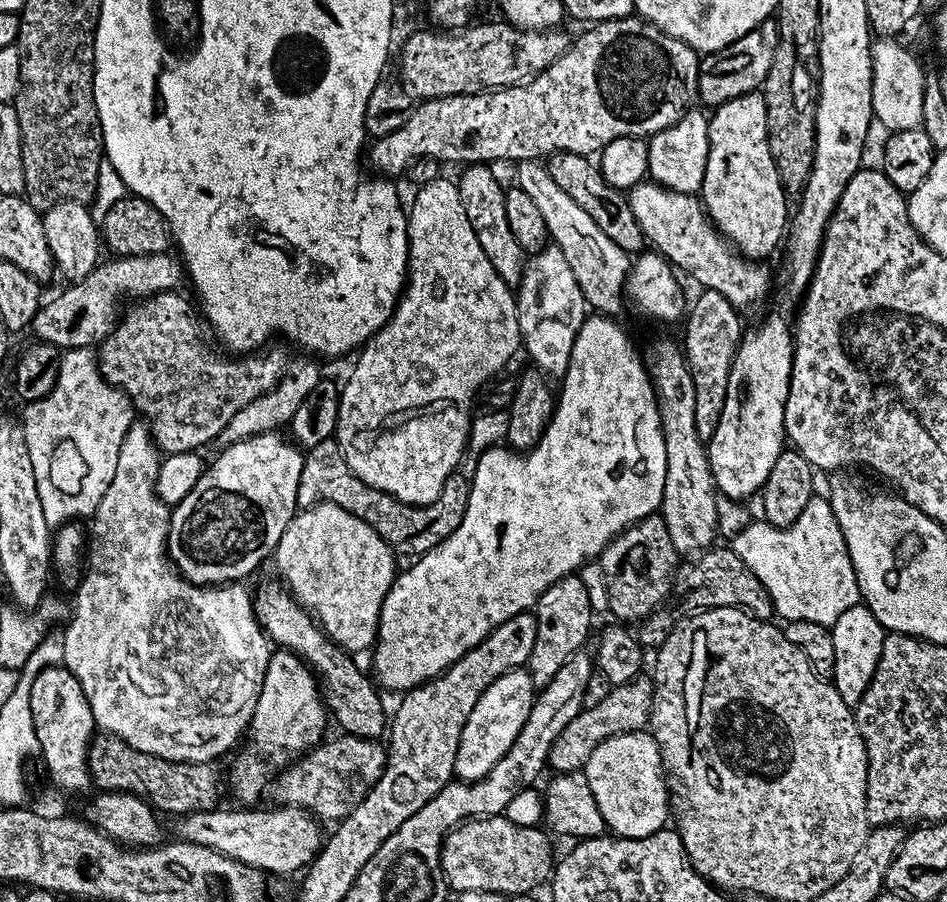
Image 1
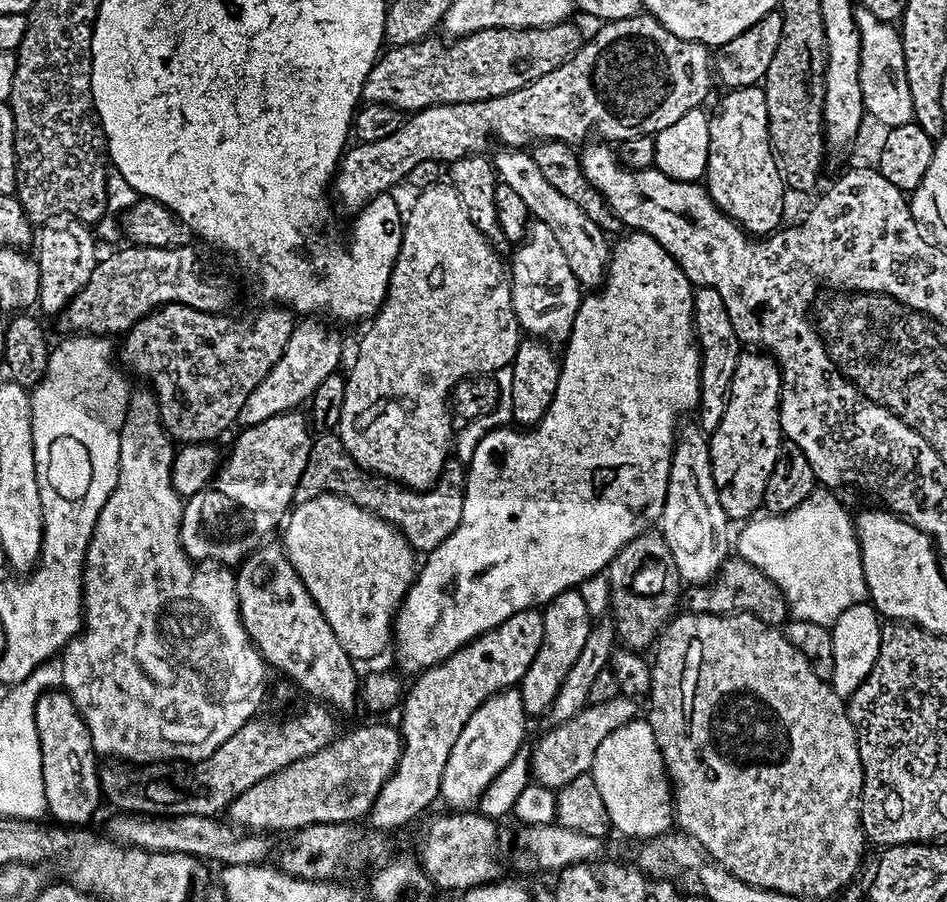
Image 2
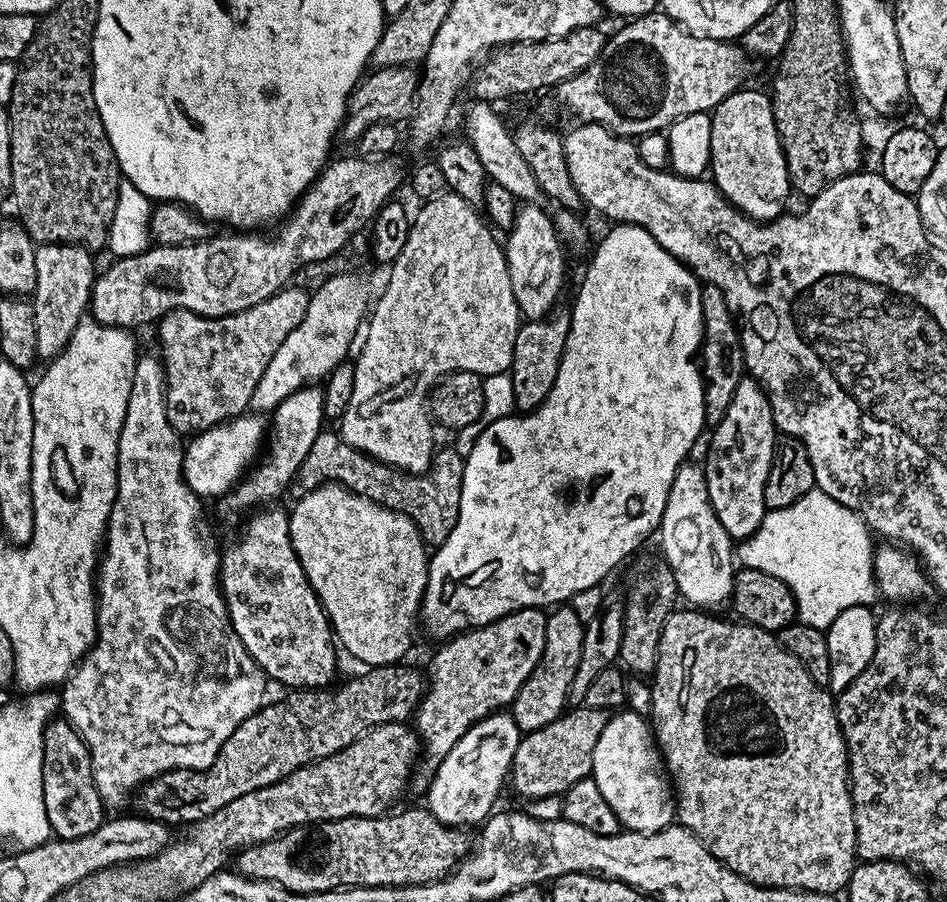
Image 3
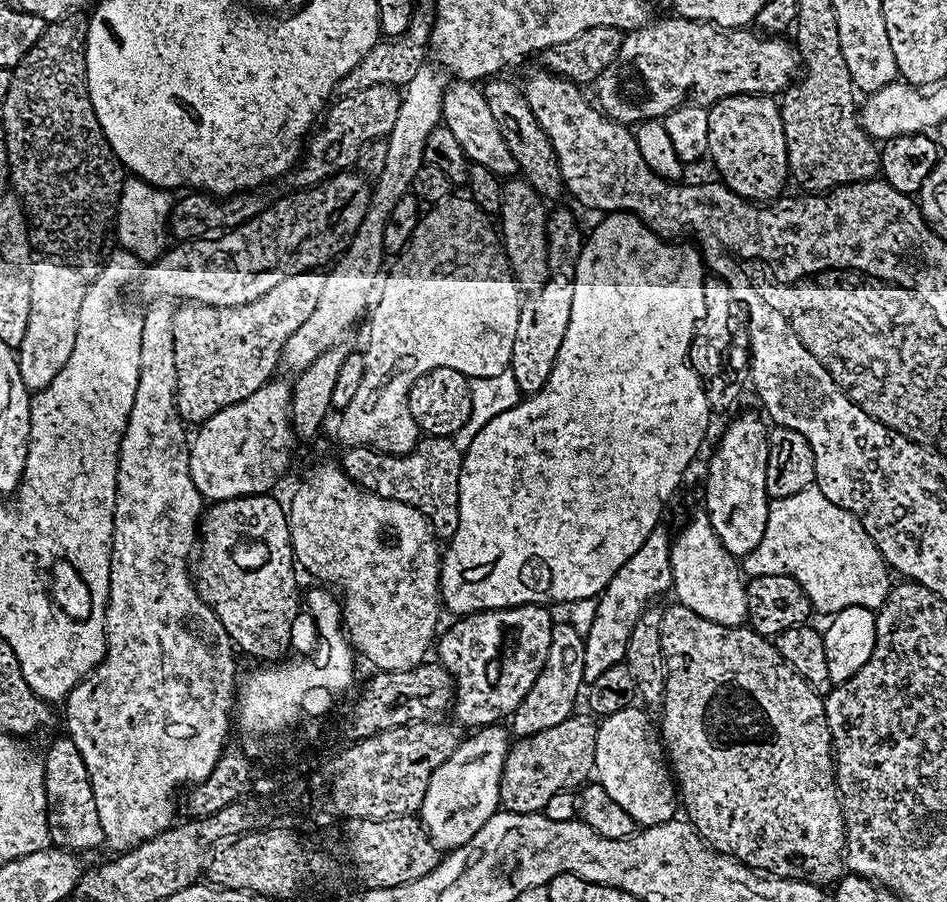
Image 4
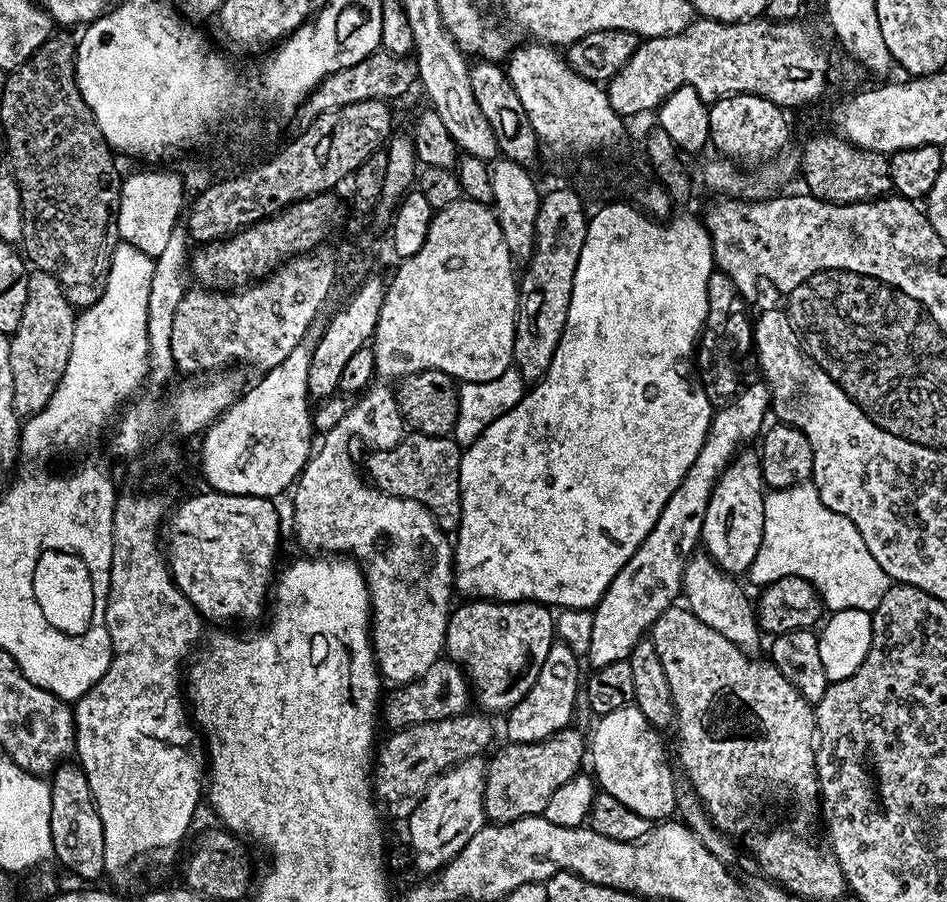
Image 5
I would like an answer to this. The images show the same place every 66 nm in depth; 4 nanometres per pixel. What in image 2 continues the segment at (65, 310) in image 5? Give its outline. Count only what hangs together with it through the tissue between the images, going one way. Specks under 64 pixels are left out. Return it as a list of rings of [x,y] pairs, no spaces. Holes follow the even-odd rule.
[[[58,216],[39,229],[40,253],[36,252],[34,256],[40,264],[39,311],[52,318],[59,317],[65,306],[84,289],[86,282],[90,282],[90,274],[94,274],[98,263],[92,231],[89,225],[67,216]]]

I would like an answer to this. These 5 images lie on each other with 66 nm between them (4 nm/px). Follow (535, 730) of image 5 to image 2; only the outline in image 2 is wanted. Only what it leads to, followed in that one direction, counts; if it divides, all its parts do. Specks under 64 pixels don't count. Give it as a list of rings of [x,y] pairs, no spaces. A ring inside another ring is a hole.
[[[579,590],[563,592],[554,597],[549,604],[543,605],[544,621],[542,622],[542,646],[530,662],[530,670],[520,679],[518,691],[522,698],[525,717],[540,716],[551,709],[554,698],[558,698],[558,690],[570,674],[570,666],[578,662],[578,654],[582,654],[582,646],[586,646],[586,638],[590,634],[594,620],[586,610],[586,602],[582,602]]]

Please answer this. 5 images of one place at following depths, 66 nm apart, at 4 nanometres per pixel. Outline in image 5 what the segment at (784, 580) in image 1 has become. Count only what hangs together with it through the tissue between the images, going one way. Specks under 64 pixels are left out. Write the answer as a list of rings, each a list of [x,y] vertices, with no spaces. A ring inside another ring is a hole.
[[[811,482],[765,495],[763,540],[746,576],[756,586],[772,584],[787,576],[806,578],[820,592],[825,609],[832,612],[853,608],[873,613],[890,587],[886,570],[866,550],[858,526],[826,507]]]

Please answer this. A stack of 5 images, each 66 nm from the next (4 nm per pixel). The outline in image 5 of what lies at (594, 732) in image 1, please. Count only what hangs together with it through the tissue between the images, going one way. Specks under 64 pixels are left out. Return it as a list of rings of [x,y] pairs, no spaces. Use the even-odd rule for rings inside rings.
[[[563,728],[555,736],[549,736],[546,741],[548,752],[544,752],[545,745],[538,744],[513,744],[505,743],[505,748],[501,750],[500,757],[496,760],[496,768],[489,767],[486,772],[486,784],[500,795],[500,800],[504,805],[500,812],[505,821],[515,820],[523,811],[530,816],[539,816],[545,810],[552,797],[554,779],[552,780],[552,756],[560,764],[564,764],[564,776],[571,778],[581,771],[580,768],[580,744],[576,740],[571,740],[573,729]]]

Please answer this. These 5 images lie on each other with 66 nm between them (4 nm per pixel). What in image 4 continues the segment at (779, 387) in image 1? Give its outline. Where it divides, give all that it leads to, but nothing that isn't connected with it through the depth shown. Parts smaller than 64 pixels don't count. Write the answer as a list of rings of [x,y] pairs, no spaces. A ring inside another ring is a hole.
[[[744,412],[736,416],[728,424],[728,429],[720,436],[720,445],[708,464],[708,477],[704,480],[703,511],[708,514],[708,521],[720,544],[731,556],[743,558],[758,546],[763,538],[768,522],[770,501],[766,494],[766,458],[768,457],[769,425],[759,420],[752,412]]]

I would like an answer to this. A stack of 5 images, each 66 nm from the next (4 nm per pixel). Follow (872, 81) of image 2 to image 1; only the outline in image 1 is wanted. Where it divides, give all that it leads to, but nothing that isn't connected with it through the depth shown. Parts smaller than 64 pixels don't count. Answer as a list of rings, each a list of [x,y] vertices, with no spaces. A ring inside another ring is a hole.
[[[876,38],[872,41],[872,114],[877,125],[880,124],[884,128],[888,128],[889,133],[901,132],[902,130],[914,130],[922,125],[922,98],[924,97],[924,81],[926,79],[926,73],[920,69],[920,64],[903,48],[900,44],[892,44],[896,42],[889,42],[884,38]]]

